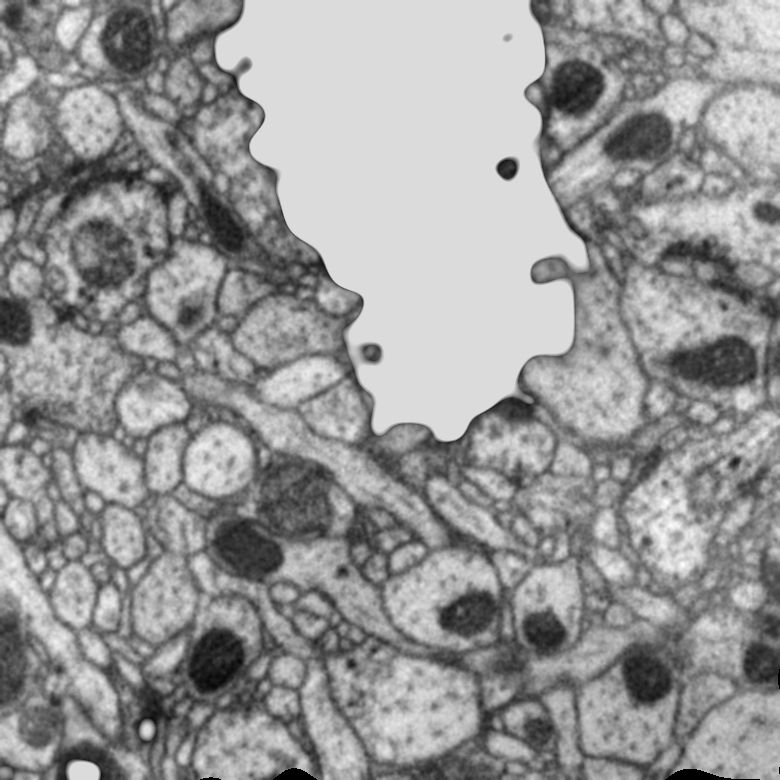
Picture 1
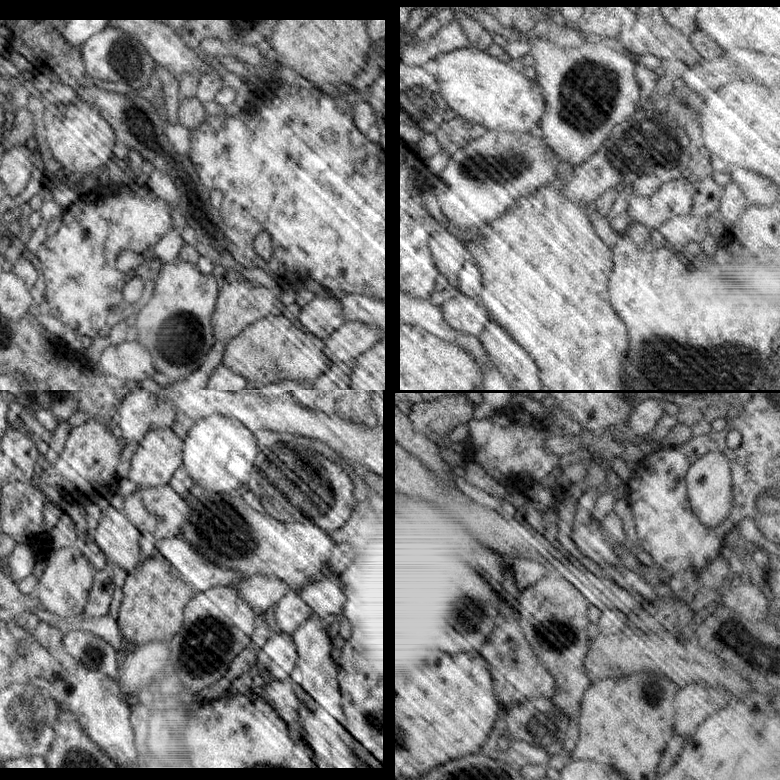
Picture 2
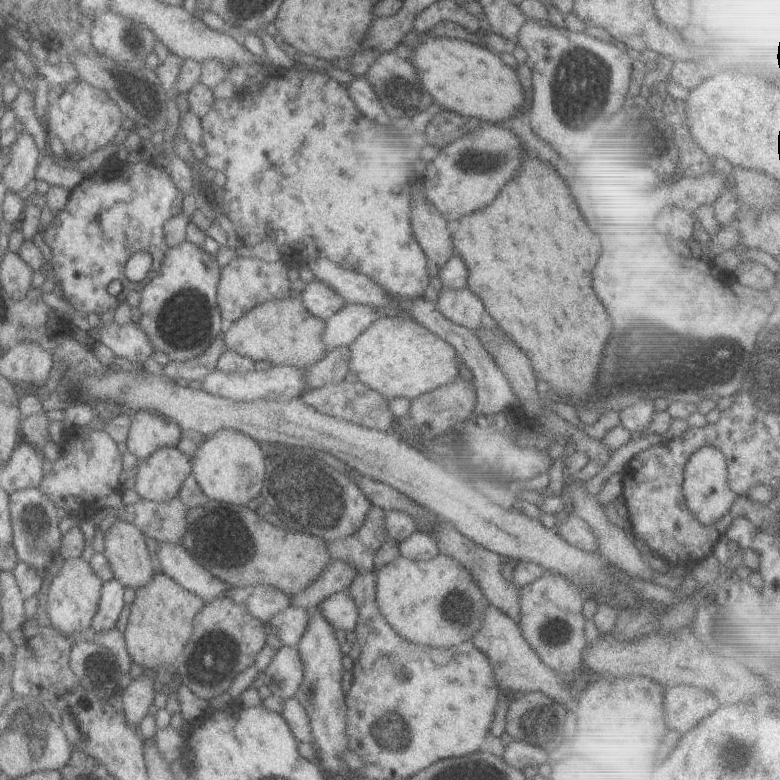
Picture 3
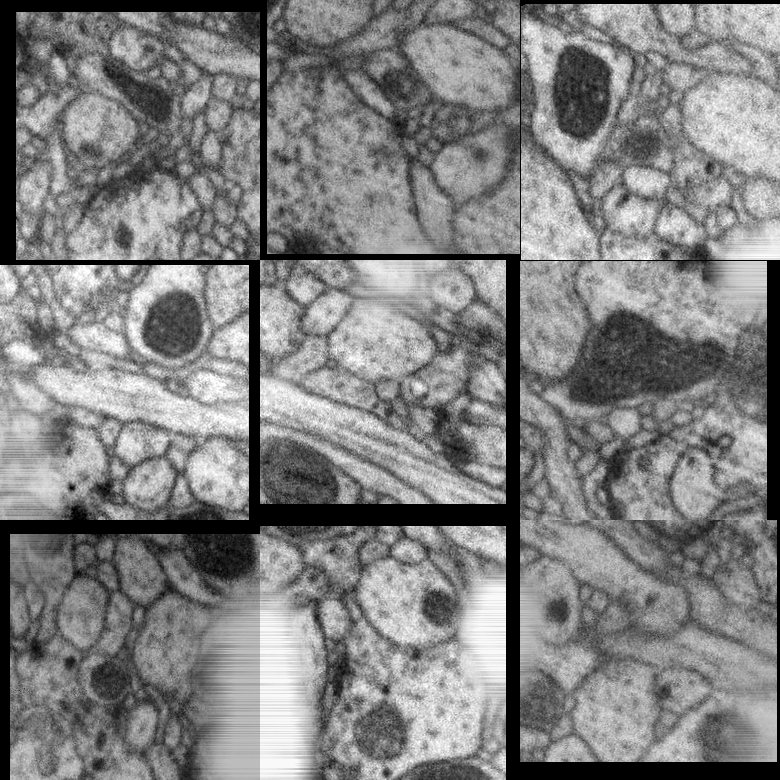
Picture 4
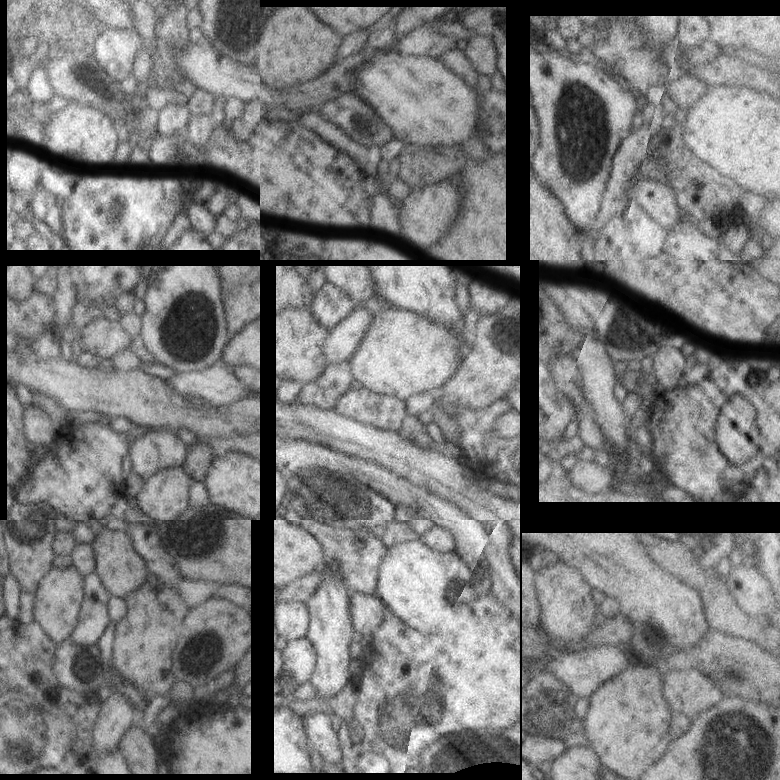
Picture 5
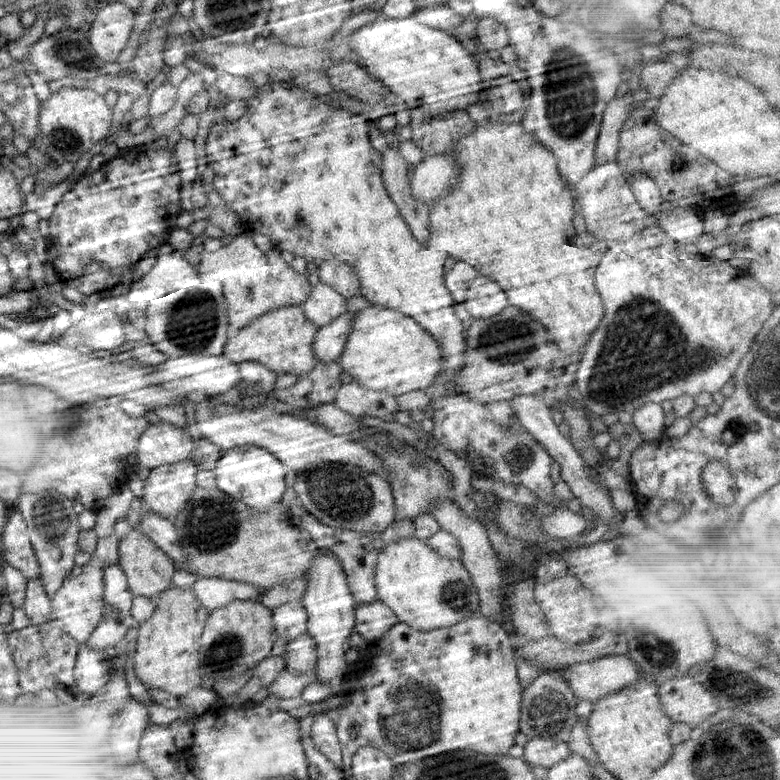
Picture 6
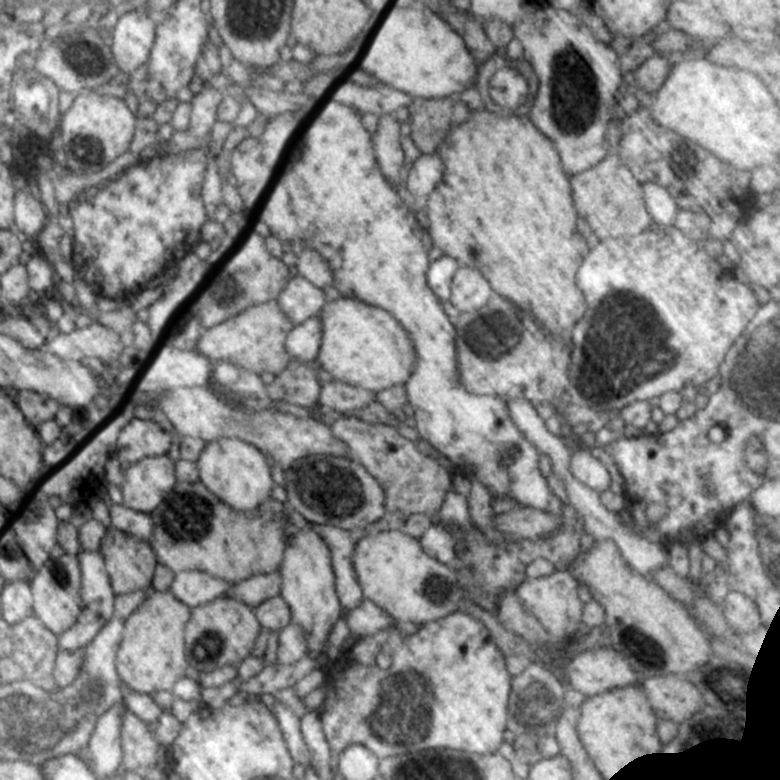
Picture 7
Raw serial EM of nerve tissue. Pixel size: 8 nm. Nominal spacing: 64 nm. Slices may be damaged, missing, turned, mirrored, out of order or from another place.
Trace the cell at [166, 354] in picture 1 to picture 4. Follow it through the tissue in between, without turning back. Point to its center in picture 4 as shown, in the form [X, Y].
[94, 337]

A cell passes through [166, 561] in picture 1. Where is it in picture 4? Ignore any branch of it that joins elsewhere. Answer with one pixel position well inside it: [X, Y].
[167, 648]

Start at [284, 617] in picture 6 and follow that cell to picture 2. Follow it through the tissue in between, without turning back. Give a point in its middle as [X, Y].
[291, 611]

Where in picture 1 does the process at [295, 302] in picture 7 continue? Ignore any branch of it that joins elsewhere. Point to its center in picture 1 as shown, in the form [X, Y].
[337, 296]

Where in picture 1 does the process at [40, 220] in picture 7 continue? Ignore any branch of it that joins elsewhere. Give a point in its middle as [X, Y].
[25, 133]

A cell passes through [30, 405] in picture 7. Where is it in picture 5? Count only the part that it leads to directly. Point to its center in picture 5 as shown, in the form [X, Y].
[40, 430]

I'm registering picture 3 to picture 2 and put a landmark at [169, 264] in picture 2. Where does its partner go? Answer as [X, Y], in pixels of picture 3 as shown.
[175, 245]

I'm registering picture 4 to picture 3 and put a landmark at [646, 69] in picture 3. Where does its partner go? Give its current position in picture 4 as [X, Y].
[646, 73]

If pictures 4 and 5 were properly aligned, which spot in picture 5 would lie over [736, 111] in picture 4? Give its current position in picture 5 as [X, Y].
[746, 125]

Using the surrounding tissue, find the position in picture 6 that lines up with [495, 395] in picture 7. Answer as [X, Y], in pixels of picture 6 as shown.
[509, 397]

